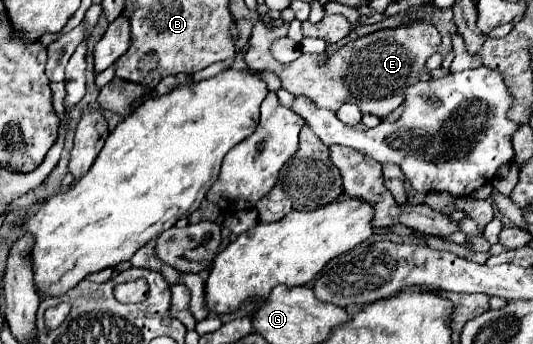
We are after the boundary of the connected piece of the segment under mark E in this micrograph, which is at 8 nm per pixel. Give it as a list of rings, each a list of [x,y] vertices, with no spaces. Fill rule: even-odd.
[[[261,21],[255,23],[251,45],[245,53],[245,61],[251,69],[273,71],[281,79],[283,89],[291,91],[293,95],[309,97],[321,109],[337,111],[345,103],[357,103],[361,113],[377,115],[379,119],[391,115],[405,101],[405,89],[409,85],[431,79],[431,71],[427,69],[425,61],[437,51],[441,43],[441,35],[433,25],[427,21],[415,21],[415,25],[383,29],[359,37],[333,53],[301,55],[301,59],[283,65],[273,59],[271,43],[286,37],[290,24],[285,22],[277,27],[277,23],[279,21],[273,21],[271,27],[263,25]]]

